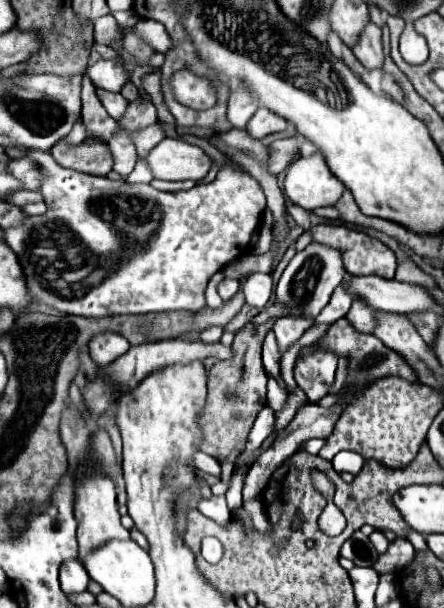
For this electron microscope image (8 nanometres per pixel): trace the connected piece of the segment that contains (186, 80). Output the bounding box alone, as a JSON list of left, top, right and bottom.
[171,69,217,111]

